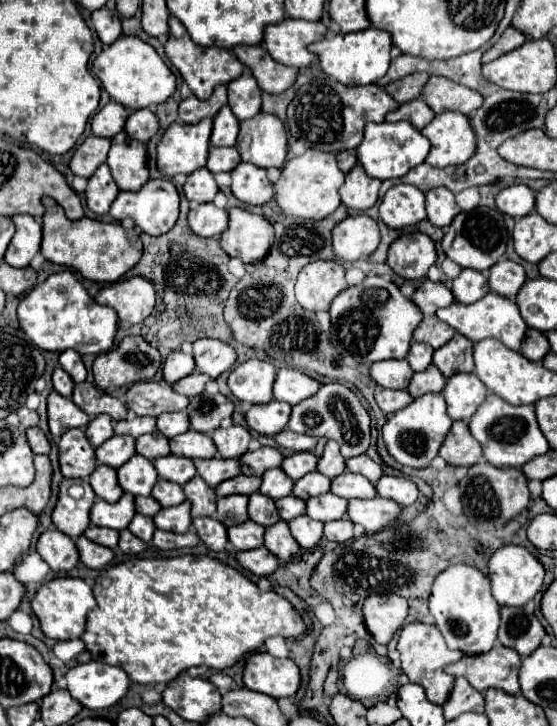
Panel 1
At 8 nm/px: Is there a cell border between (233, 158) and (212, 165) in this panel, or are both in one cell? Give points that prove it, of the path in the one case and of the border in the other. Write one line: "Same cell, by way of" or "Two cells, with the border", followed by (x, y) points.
Same cell, by way of (225, 163)

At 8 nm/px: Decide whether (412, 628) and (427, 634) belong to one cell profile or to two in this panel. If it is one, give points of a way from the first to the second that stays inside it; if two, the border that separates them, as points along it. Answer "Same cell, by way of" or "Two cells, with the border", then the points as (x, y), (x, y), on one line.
Same cell, by way of (420, 634)

